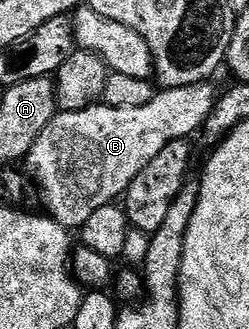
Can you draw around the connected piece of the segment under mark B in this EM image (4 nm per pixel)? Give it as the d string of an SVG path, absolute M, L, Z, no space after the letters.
M211 85L161 88L146 107L115 109L101 103L77 113L57 112L56 117L46 123L46 131L38 135L26 158L26 166L48 208L45 209L47 216L65 229L76 231L98 207L123 198L134 175L138 175L166 143L191 138L191 133L199 134L203 130L204 120L216 105L218 96Z

